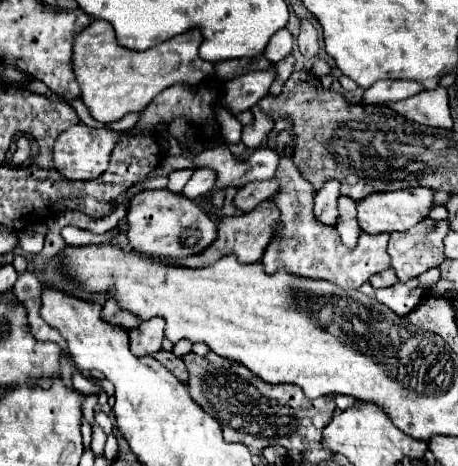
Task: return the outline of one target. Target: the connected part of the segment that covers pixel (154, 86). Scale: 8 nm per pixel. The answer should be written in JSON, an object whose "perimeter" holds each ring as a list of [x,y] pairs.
{"perimeter":[[[93,20],[73,44],[73,72],[77,76],[81,98],[91,116],[101,122],[117,122],[131,112],[141,112],[157,94],[171,84],[199,84],[213,74],[213,64],[199,58],[197,50],[203,42],[199,28],[191,28],[159,46],[137,52],[121,46],[115,30],[105,20]]]}

